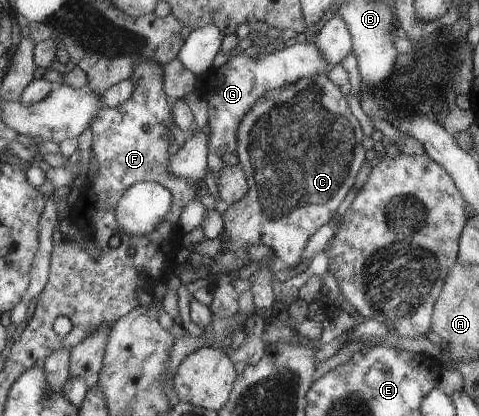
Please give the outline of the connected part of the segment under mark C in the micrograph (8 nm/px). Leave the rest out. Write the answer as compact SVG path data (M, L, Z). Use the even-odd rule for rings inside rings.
M320 72L320 74L302 78L293 84L286 84L284 87L278 88L278 90L270 90L270 92L266 92L252 110L246 114L246 117L238 130L238 148L236 156L238 157L242 168L244 168L247 173L249 194L246 194L246 197L242 201L230 206L228 211L223 214L223 224L225 227L223 232L223 244L226 250L215 259L214 266L211 268L212 274L210 275L214 278L214 276L218 274L218 278L214 278L213 286L210 287L214 298L212 304L208 307L211 310L213 319L222 320L222 318L234 316L236 315L236 312L238 312L238 298L240 298L241 294L236 290L234 280L237 280L236 274L238 274L238 270L242 270L242 268L248 266L248 264L252 262L252 256L248 254L248 245L267 245L277 253L278 262L281 266L298 267L300 262L302 262L302 256L304 256L304 250L306 250L308 242L314 234L318 233L318 230L322 229L322 226L330 223L330 220L334 218L340 204L342 204L344 198L351 192L352 186L356 184L356 176L358 176L360 168L366 163L366 148L362 146L362 142L364 142L364 130L362 130L362 124L360 124L360 120L352 114L350 104L345 102L348 98L345 98L344 94L342 94L340 86L336 86L327 75L326 72Z

